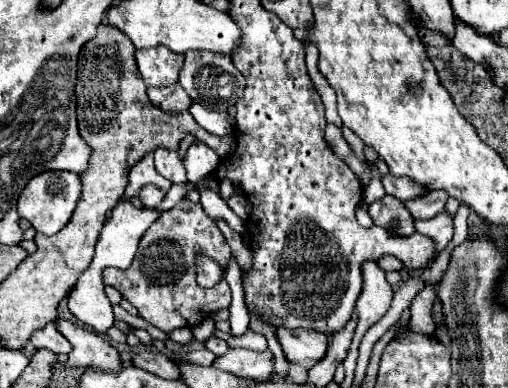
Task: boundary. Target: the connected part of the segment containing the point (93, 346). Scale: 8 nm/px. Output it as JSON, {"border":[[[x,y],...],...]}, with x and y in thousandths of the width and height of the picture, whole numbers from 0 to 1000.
{"border":[[[114,825],[114,845],[146,892],[146,902],[134,918],[138,943],[193,948],[209,959],[228,959],[240,948],[240,923],[232,902],[209,876],[201,876],[189,856],[177,856],[130,825]]]}

